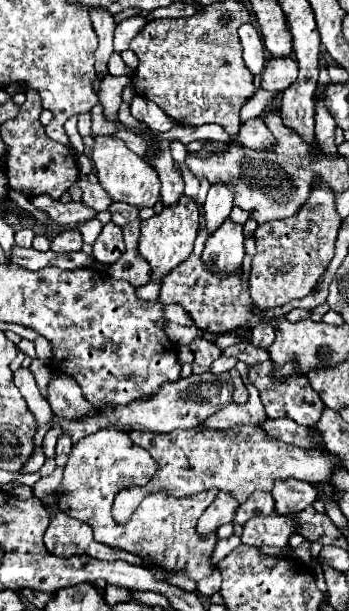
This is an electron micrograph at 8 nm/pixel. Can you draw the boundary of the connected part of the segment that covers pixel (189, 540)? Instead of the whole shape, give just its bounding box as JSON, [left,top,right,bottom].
[57,428,219,580]

